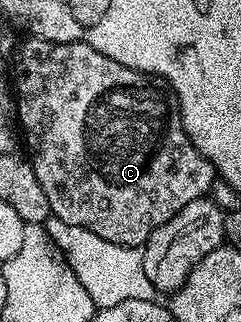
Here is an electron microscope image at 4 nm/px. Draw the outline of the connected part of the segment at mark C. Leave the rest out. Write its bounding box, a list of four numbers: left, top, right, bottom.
[16,37,216,247]

